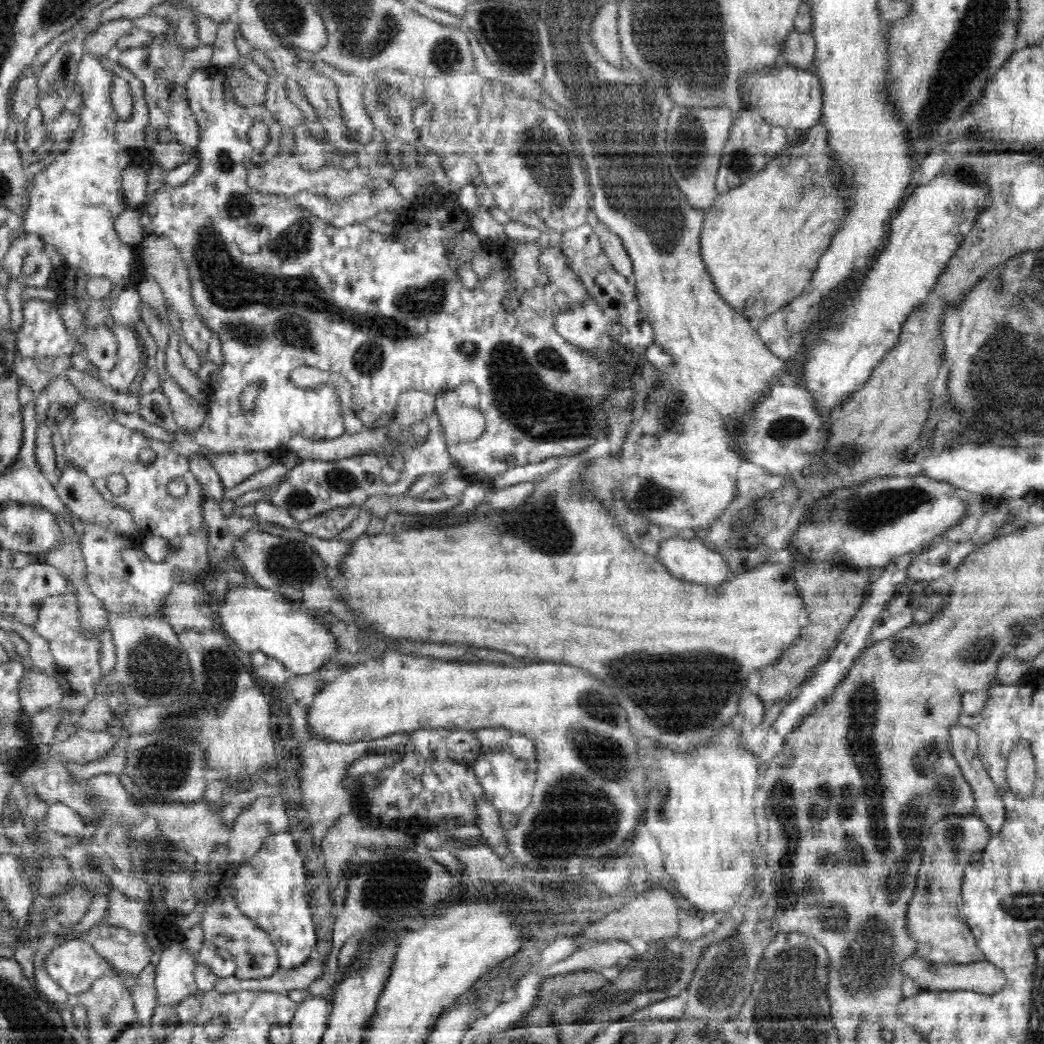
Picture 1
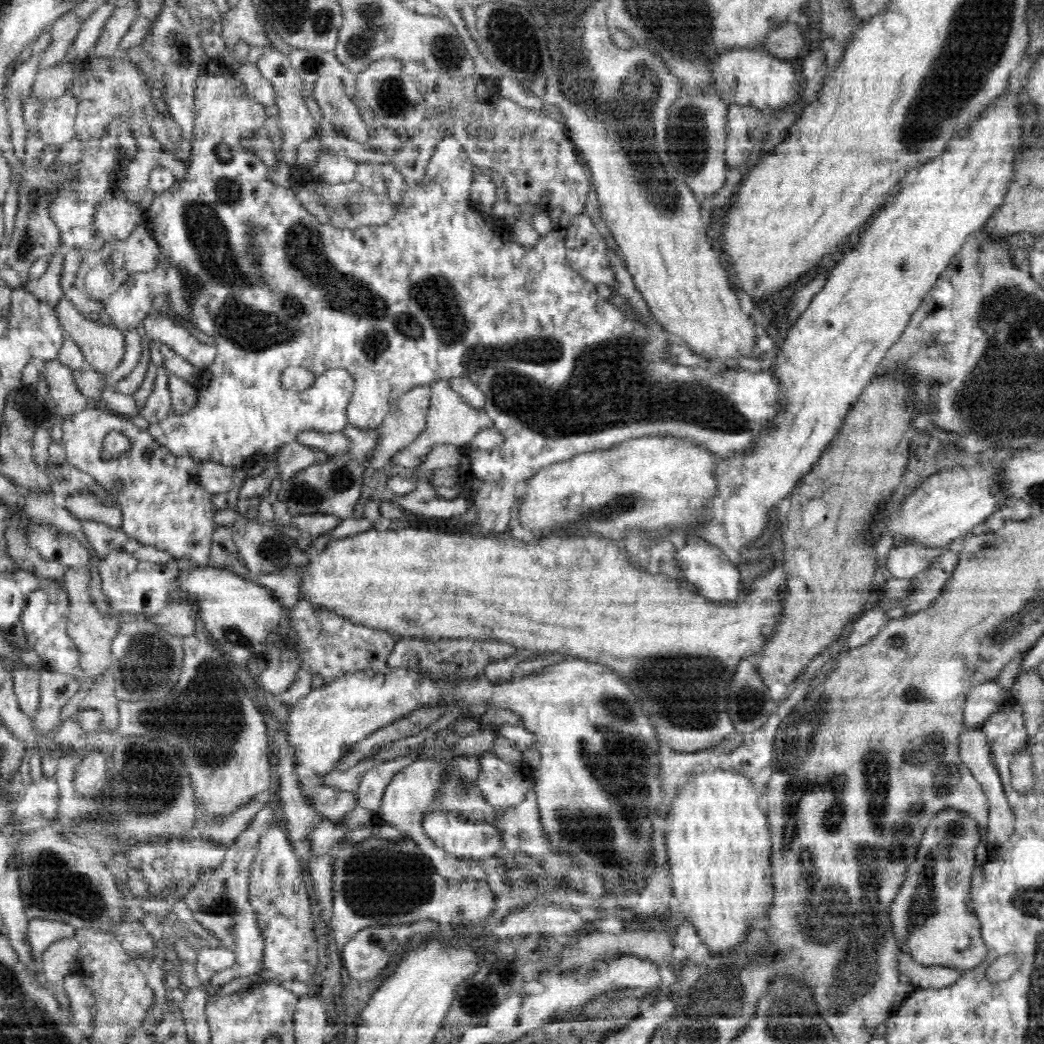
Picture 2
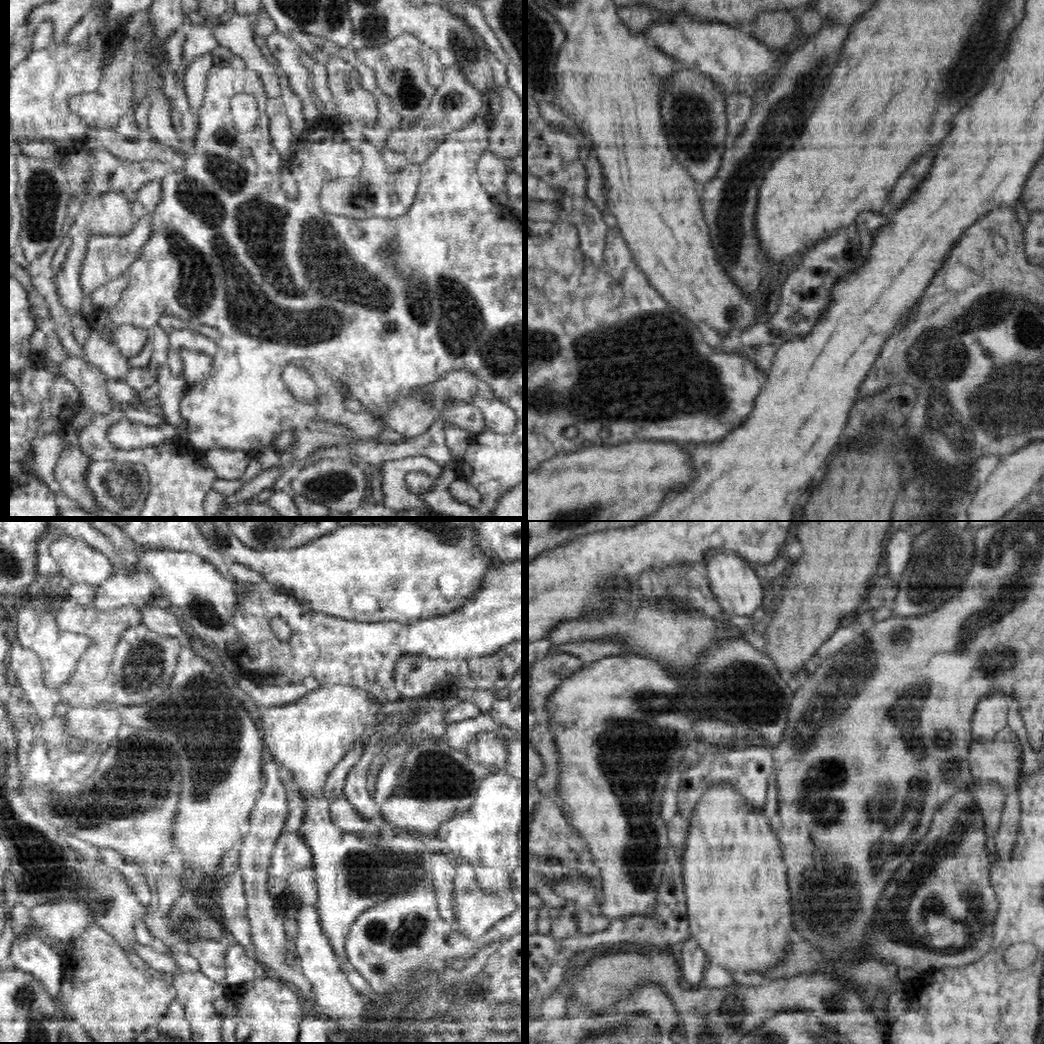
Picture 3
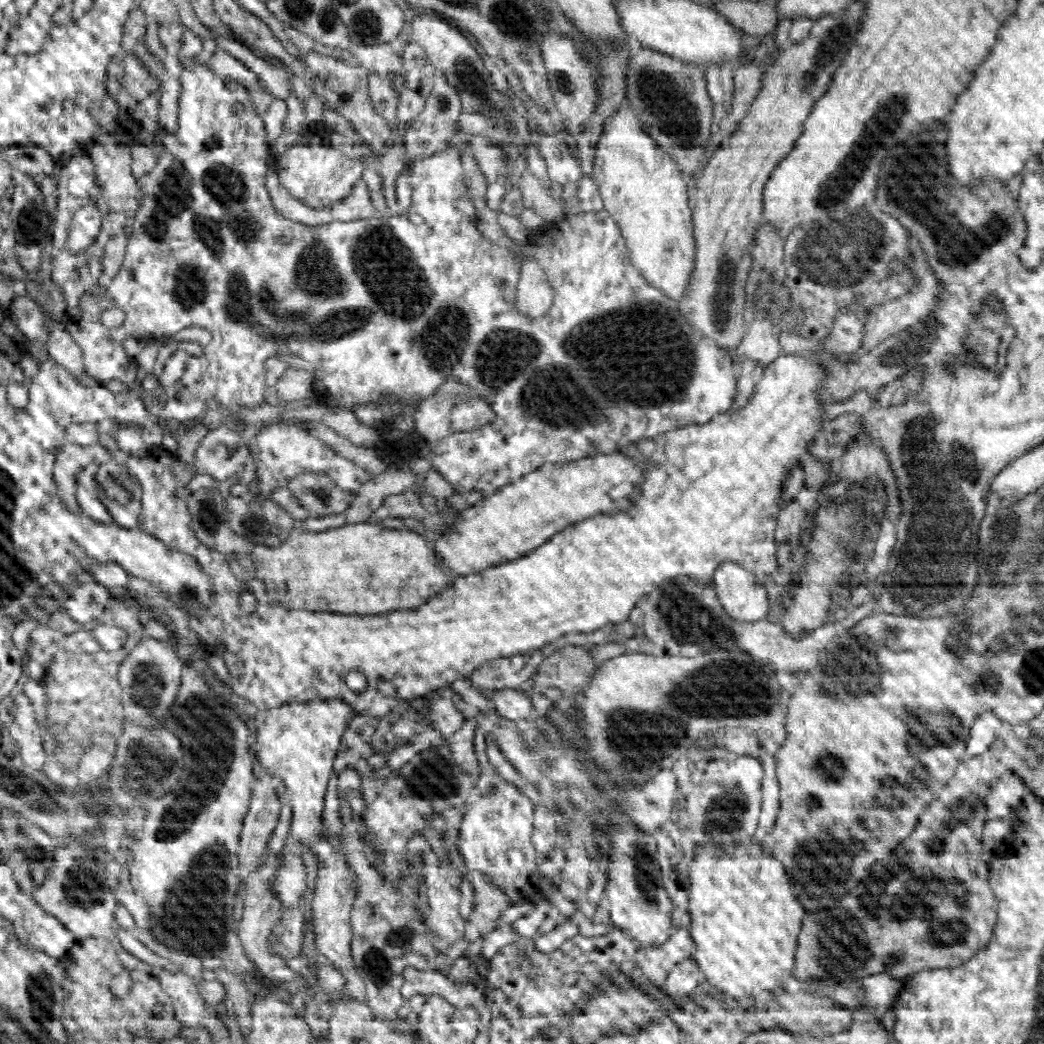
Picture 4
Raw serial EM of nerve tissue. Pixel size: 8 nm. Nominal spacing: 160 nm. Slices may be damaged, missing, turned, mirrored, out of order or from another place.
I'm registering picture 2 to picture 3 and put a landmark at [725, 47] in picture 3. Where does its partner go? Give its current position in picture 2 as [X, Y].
[719, 49]

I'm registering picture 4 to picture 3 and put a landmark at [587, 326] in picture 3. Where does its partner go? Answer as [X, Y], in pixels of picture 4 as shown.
[581, 328]

